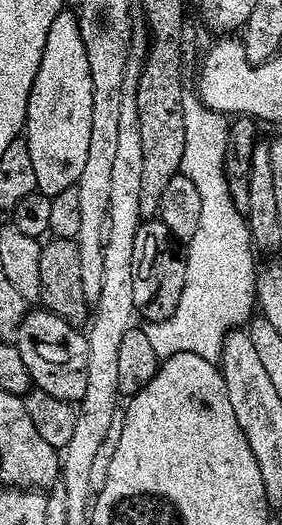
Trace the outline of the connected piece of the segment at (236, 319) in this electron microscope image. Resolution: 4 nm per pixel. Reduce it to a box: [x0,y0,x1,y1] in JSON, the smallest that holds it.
[144,104,256,363]

